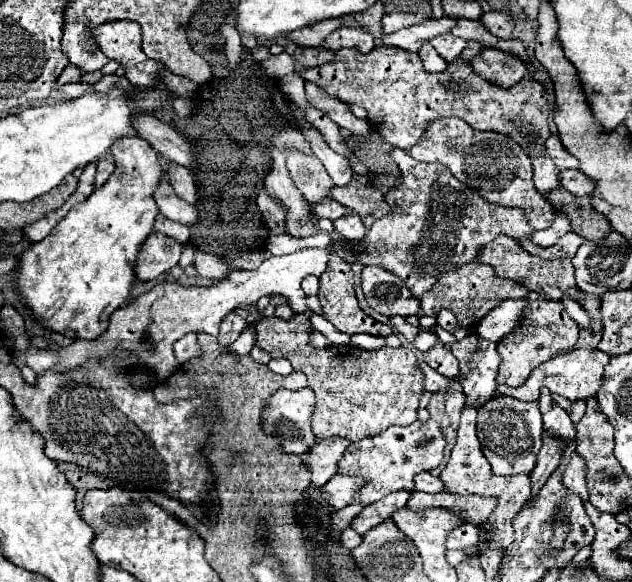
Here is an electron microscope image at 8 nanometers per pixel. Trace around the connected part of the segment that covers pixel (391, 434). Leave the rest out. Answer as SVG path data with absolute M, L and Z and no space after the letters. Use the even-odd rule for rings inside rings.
M415 421L407 427L389 427L383 433L375 437L365 437L363 441L351 443L339 461L339 473L343 475L363 475L367 479L365 487L359 489L353 497L353 501L345 507L333 513L333 527L343 531L351 525L355 515L359 515L371 501L379 501L379 497L385 497L387 493L399 491L399 489L413 489L413 477L421 471L435 469L443 459L443 447L445 437L441 435L441 429L437 421Z

